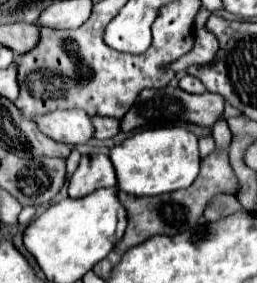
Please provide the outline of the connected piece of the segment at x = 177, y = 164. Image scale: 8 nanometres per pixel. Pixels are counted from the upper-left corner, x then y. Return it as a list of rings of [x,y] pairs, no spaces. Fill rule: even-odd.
[[[160,127],[146,129],[124,143],[112,147],[110,159],[116,169],[118,189],[130,195],[160,195],[190,187],[200,173],[198,137],[186,127]]]

